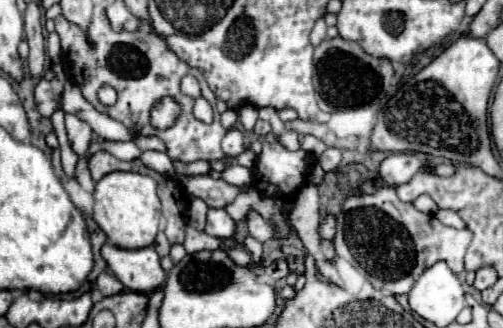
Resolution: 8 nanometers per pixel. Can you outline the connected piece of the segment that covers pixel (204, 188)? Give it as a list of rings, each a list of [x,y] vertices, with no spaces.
[[[175,176],[181,186],[185,188],[187,194],[201,198],[207,206],[211,208],[223,208],[225,204],[229,204],[241,190],[243,186],[231,186],[223,180],[215,180],[211,176]]]

